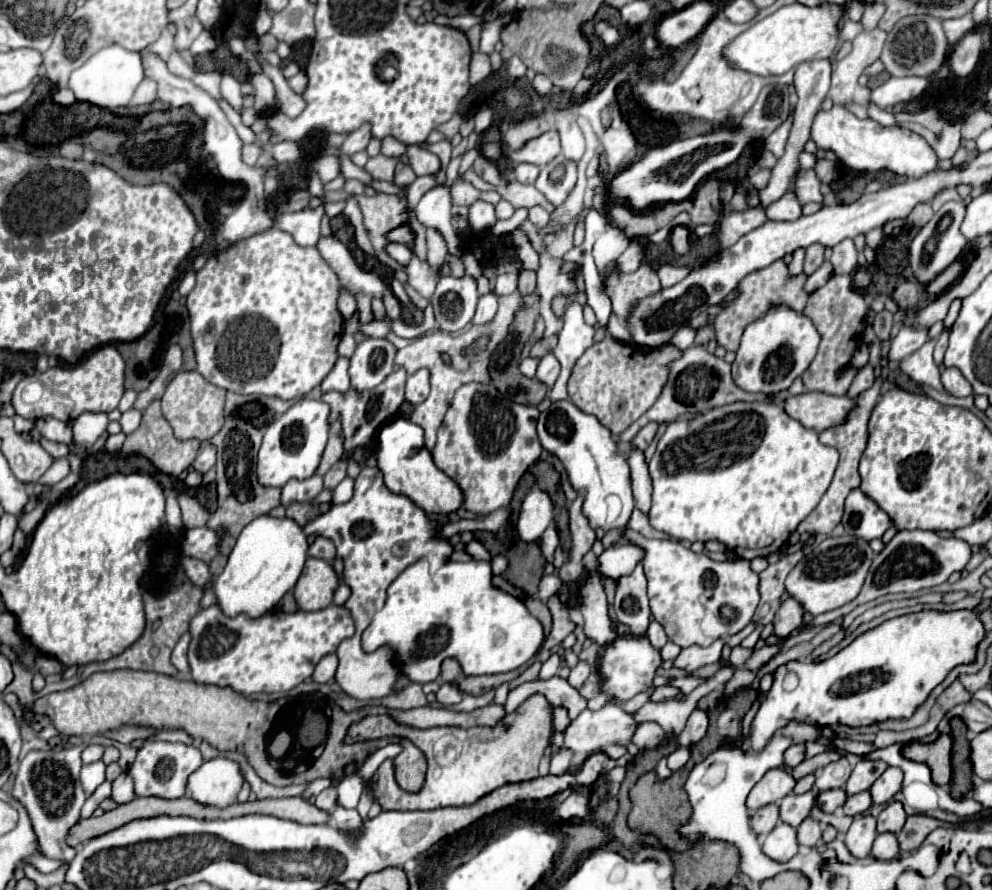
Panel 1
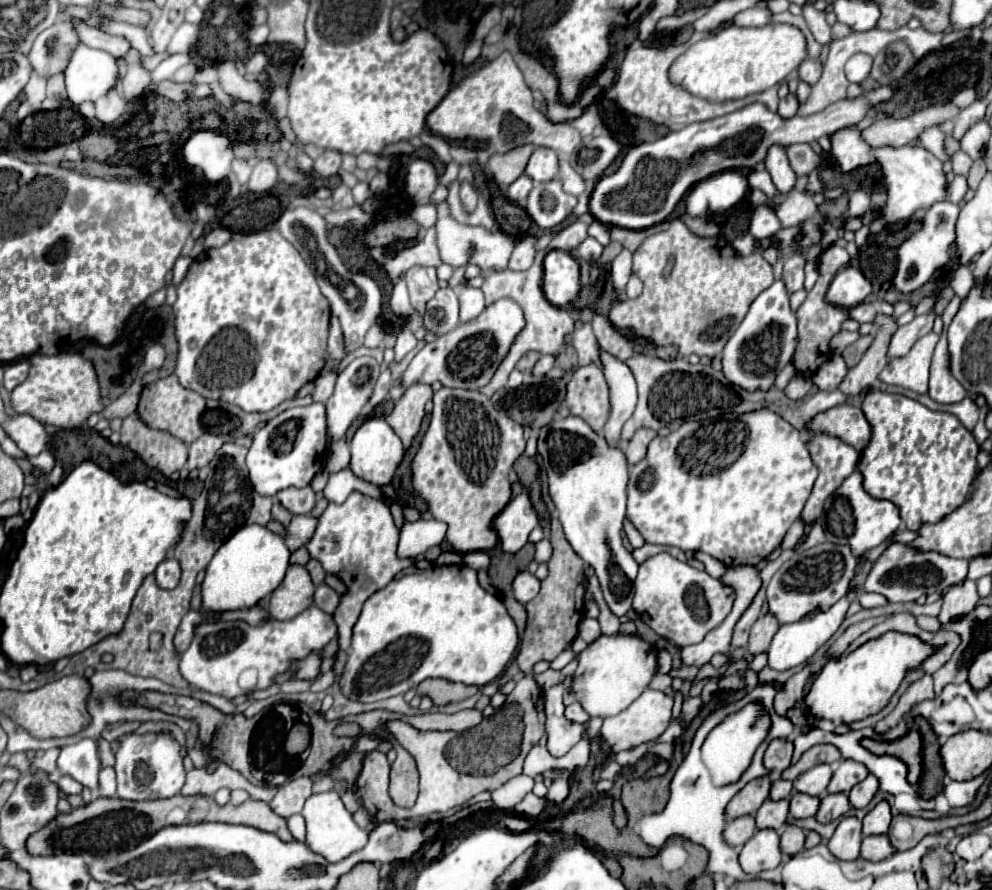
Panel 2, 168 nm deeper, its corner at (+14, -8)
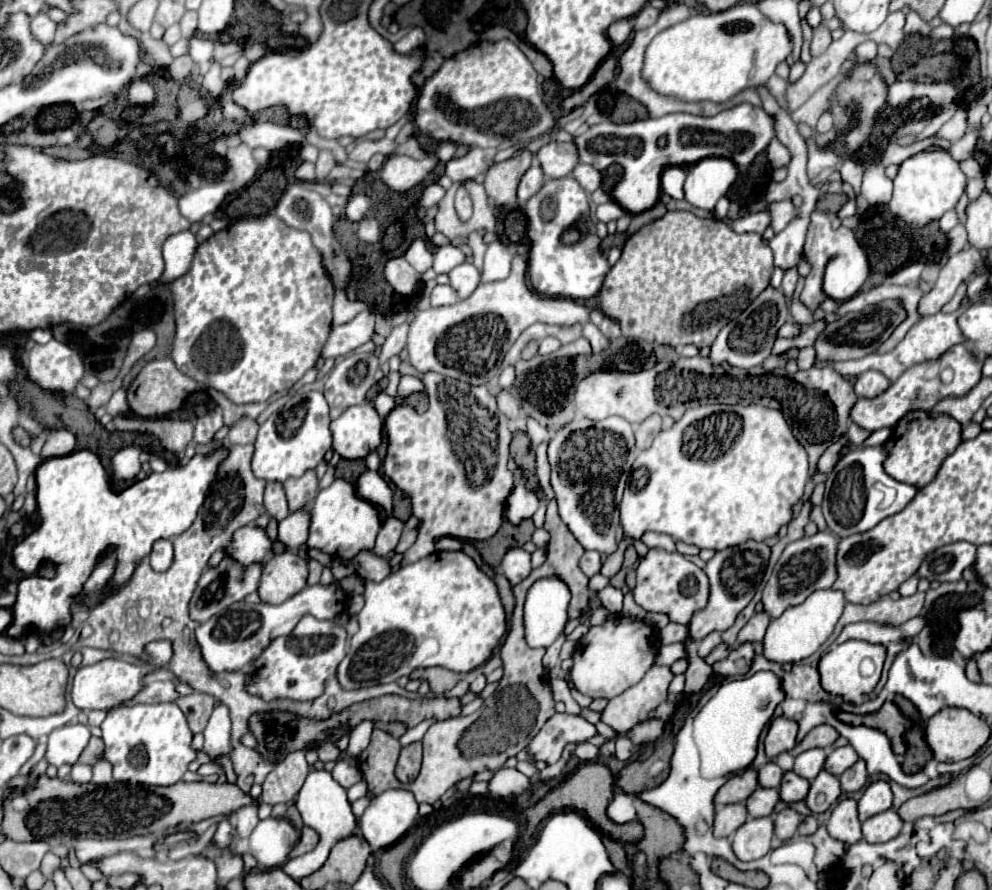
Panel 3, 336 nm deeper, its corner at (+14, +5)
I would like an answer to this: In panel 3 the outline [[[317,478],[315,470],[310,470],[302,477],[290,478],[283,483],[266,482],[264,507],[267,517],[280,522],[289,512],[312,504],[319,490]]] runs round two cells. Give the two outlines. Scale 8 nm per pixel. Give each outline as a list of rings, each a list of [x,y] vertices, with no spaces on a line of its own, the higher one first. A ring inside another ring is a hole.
[[[310,470],[305,472],[302,477],[290,478],[282,483],[287,496],[289,512],[297,511],[307,504],[312,504],[319,490],[317,478],[315,470]]]
[[[266,482],[264,491],[264,507],[267,517],[280,522],[289,515],[289,507],[283,484],[278,482]]]

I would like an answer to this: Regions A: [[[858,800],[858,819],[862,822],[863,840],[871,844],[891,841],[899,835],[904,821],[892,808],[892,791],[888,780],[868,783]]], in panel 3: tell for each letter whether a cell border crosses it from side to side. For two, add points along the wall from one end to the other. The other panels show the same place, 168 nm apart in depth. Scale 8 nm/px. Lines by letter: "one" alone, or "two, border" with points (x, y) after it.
A: two, border (892, 808), (877, 812), (862, 822)

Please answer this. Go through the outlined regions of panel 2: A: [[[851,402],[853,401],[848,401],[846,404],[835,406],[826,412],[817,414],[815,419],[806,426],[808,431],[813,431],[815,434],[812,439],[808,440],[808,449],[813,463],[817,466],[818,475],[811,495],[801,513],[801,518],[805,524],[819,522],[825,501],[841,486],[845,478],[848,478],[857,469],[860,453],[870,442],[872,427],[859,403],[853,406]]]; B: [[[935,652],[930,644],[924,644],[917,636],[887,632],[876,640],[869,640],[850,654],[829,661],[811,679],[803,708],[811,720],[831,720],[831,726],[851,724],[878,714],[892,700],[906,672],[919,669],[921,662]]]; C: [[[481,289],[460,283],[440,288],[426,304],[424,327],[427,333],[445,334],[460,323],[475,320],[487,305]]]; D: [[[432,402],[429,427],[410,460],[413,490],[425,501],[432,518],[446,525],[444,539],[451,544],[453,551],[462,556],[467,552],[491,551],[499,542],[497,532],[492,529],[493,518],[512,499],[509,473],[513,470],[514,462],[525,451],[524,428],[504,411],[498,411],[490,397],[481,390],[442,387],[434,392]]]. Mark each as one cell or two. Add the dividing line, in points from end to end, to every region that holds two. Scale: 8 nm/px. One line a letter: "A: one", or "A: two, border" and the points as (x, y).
A: two, border (815, 434), (817, 432), (826, 432), (839, 437), (849, 443), (859, 453)
B: one
C: two, border (453, 286), (452, 288), (456, 294), (459, 307), (460, 322)
D: one

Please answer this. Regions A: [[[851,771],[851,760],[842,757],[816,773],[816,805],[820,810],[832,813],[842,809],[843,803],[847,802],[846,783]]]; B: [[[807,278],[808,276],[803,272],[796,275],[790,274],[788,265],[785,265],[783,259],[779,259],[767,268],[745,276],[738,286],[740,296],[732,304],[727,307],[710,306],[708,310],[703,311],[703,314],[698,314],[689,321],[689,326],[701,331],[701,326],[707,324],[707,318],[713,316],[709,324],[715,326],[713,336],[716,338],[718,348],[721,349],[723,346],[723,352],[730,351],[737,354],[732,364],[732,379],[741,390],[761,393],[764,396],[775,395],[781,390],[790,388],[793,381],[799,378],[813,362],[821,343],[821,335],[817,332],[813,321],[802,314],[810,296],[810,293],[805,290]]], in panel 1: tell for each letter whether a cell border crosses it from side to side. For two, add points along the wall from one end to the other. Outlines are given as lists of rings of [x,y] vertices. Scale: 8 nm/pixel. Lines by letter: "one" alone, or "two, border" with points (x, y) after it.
A: two, border (845, 789), (838, 787), (817, 792)
B: two, border (801, 313), (782, 304), (773, 306), (743, 330), (736, 351)

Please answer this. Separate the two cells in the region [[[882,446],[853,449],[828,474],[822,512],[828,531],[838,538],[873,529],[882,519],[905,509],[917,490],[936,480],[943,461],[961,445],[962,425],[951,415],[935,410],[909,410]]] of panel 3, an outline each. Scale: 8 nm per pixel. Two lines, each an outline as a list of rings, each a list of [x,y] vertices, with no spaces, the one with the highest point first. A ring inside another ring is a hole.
[[[909,410],[892,428],[891,437],[882,445],[886,454],[883,469],[893,479],[918,490],[936,480],[943,461],[953,455],[963,441],[961,423],[951,415],[936,413],[935,410]]]
[[[882,446],[865,447],[863,449],[854,448],[853,451],[849,451],[847,455],[841,457],[833,471],[828,474],[827,480],[824,482],[825,496],[822,503],[822,512],[828,531],[833,532],[836,537],[844,538],[856,533],[869,531],[873,529],[873,526],[878,525],[882,519],[900,513],[915,498],[917,488],[900,483],[900,481],[893,479],[885,473],[883,469],[883,461],[885,459],[886,454]]]

